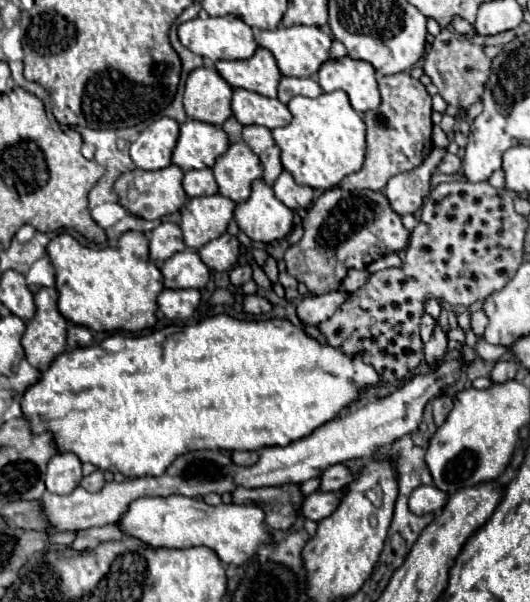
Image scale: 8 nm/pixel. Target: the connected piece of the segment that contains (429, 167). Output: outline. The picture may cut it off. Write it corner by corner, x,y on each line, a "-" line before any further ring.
433,148
433,152
429,154
429,158
425,158
425,162
409,172
401,172
397,176
393,176
387,182
387,200
391,204
391,208
399,214
415,214
421,204
423,198
429,194
429,182
431,182
431,174
437,170
441,158
447,154
447,148

